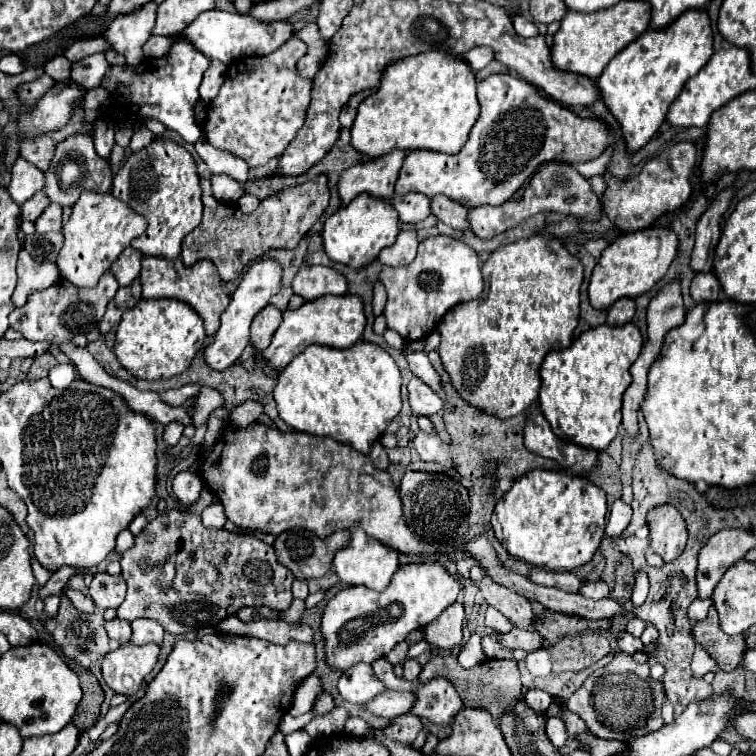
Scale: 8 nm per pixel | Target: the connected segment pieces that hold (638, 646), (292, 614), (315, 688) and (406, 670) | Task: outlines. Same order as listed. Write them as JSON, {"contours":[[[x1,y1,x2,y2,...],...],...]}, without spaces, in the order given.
{"contours":[[[621,632,617,636,617,648,619,652,625,652,625,654,635,654,635,652,641,652,643,650,643,644,639,638,633,638,629,632]],[[293,600,291,606,289,606,289,610,283,612,283,618,287,618,287,622,299,622,299,618,301,618,301,614,303,614,305,608,307,608,305,600]],[[319,674,307,676,307,678,297,686,297,690,295,690,295,696,293,696,289,714,291,714,291,716,301,716,301,714,305,714,305,712,311,712,313,706,315,706,317,694,321,694,321,690,323,690,321,676,319,676]],[[405,660,403,662,403,678,405,680,417,680,421,672,421,664,417,660]]]}

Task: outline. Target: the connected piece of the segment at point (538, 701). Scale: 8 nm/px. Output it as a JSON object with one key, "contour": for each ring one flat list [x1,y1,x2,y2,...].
{"contour":[[529,690,527,694,525,694,525,702,529,704,529,708,533,708,535,712,545,712,547,710,547,706,551,704,551,696,547,694,547,692,543,692,543,690]]}

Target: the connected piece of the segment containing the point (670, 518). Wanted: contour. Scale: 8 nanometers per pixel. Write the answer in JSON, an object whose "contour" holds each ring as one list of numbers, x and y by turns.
{"contour":[[655,506,647,514,647,526,651,530,651,550,665,562,675,560,683,552,687,544,687,526,675,506]]}

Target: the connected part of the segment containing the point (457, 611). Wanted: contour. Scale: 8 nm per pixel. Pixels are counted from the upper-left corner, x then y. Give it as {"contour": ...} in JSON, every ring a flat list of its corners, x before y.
{"contour":[[459,602,451,604,443,610,439,618,435,618,431,624,425,626,425,640,433,646,439,646,443,650,453,650,463,646,463,606]]}

